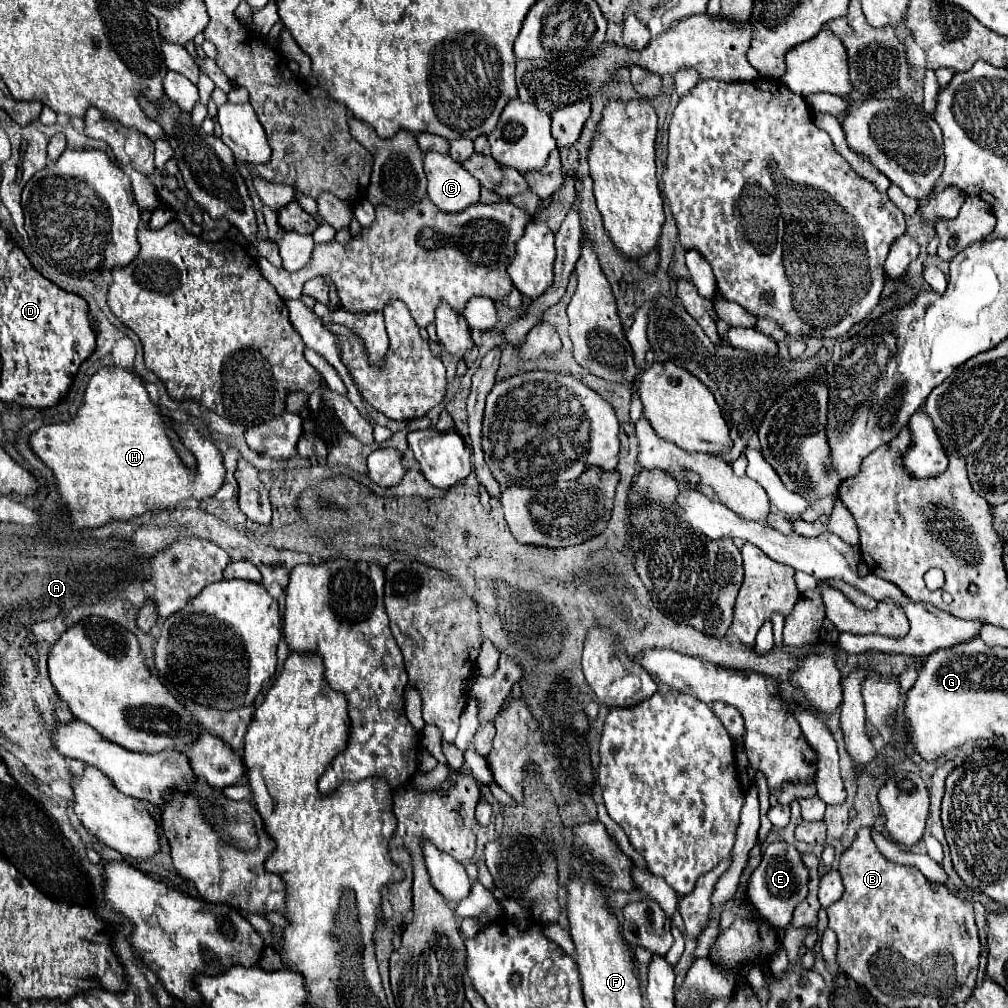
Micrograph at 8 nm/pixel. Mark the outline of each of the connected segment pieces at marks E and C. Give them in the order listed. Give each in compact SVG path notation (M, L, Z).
M772 842L762 854L760 866L752 872L748 882L748 900L772 926L784 928L792 920L792 910L808 894L808 870L800 860L800 852L788 842Z
M426 152L424 172L428 178L428 198L444 212L458 212L480 198L480 182L448 154Z

